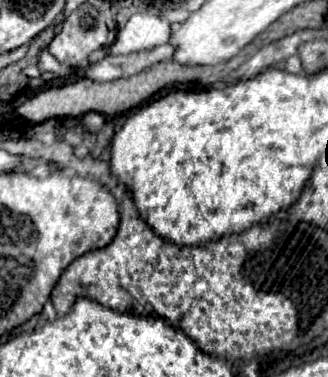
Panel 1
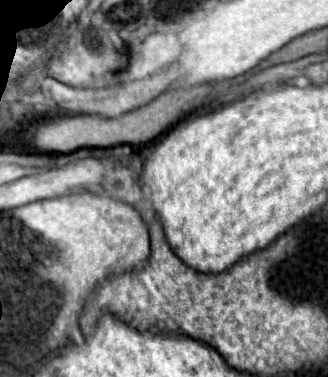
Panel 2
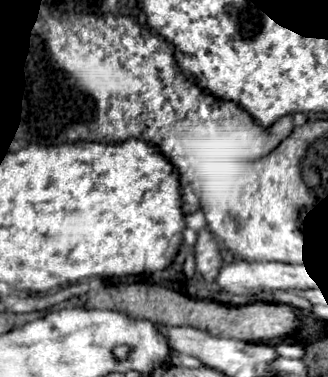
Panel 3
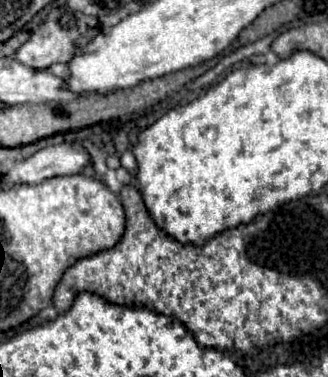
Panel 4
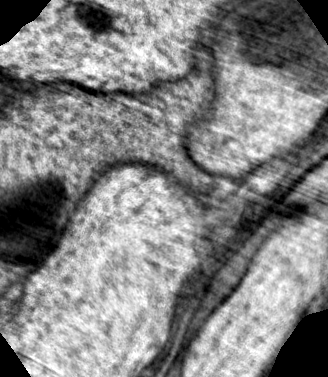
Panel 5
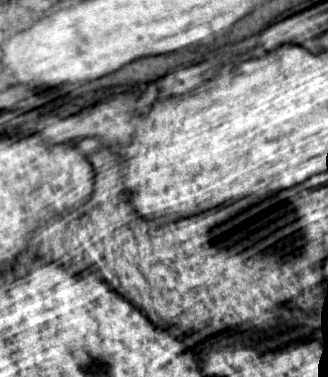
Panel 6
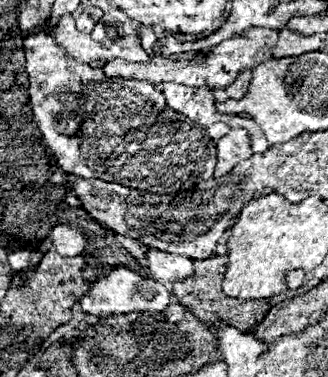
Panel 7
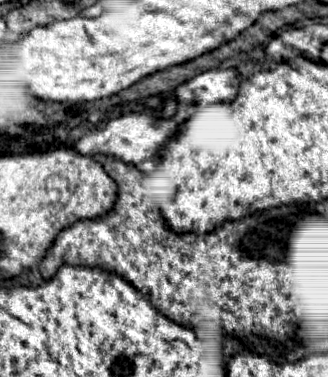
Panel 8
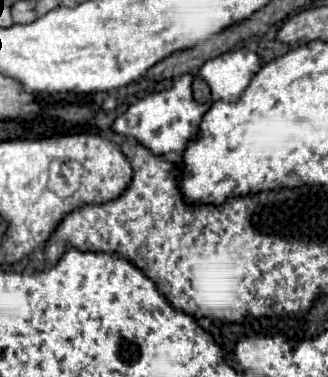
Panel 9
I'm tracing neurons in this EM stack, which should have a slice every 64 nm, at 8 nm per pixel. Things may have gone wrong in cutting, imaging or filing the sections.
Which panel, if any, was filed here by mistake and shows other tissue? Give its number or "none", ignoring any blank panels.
7

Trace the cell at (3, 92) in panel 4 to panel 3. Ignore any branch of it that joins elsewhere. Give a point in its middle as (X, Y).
(246, 360)

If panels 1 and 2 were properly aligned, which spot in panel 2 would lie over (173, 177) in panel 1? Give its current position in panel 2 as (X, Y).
(194, 213)

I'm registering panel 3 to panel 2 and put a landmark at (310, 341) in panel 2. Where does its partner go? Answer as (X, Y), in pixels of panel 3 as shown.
(76, 32)

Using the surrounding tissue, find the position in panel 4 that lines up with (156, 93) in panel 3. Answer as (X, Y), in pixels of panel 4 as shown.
(200, 298)

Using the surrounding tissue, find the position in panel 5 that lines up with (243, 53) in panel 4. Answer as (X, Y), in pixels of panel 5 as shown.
(167, 362)

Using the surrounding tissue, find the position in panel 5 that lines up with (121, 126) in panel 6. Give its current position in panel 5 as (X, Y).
(211, 219)

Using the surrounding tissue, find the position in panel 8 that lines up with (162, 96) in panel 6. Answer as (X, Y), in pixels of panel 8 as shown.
(185, 106)

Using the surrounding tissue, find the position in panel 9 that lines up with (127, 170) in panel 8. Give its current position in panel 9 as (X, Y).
(146, 159)

